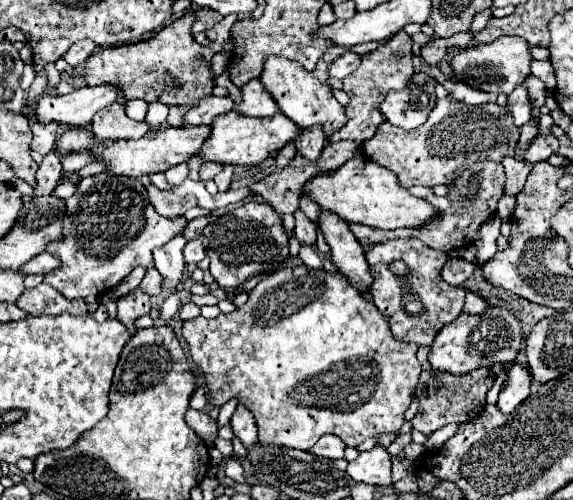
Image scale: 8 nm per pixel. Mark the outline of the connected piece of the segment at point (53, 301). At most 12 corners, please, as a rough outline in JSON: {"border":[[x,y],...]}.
{"border":[[48,284],[26,290],[16,302],[28,316],[88,314]]}

